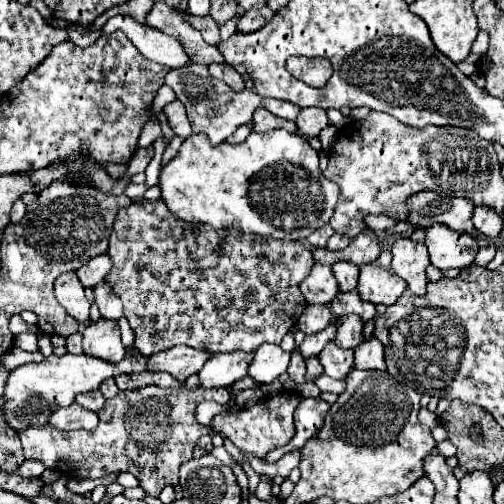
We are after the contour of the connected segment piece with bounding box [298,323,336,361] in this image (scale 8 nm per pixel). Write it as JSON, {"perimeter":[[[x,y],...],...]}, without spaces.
{"perimeter":[[[330,323],[330,325],[328,325],[324,331],[320,331],[320,333],[306,335],[306,339],[298,345],[298,351],[300,351],[302,359],[306,361],[308,357],[316,357],[316,355],[326,347],[326,343],[334,339],[334,335],[336,335],[336,325],[334,325],[334,323]]]}

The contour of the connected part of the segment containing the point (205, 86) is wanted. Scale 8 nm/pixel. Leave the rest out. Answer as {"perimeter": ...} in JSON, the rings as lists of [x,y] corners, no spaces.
{"perimeter":[[[186,65],[180,69],[172,69],[166,75],[166,85],[170,85],[178,97],[178,101],[184,103],[194,133],[208,135],[212,145],[222,143],[228,135],[232,135],[240,125],[252,123],[252,113],[256,107],[260,107],[262,97],[256,95],[256,91],[244,89],[242,93],[234,93],[224,81],[218,81],[210,77],[208,69],[204,65]]]}

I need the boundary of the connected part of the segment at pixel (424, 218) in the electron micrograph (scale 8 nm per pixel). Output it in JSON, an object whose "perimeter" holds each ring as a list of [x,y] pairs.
{"perimeter":[[[432,191],[414,193],[408,201],[408,217],[410,225],[426,229],[428,225],[446,225],[458,233],[472,233],[472,211],[474,203],[458,197],[444,197]]]}

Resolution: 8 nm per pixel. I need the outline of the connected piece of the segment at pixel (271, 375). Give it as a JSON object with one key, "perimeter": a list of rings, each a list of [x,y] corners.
{"perimeter":[[[270,343],[260,345],[254,351],[254,359],[250,363],[248,375],[258,385],[266,385],[288,369],[288,361],[290,361],[290,353],[282,351],[278,345],[270,345]]]}

